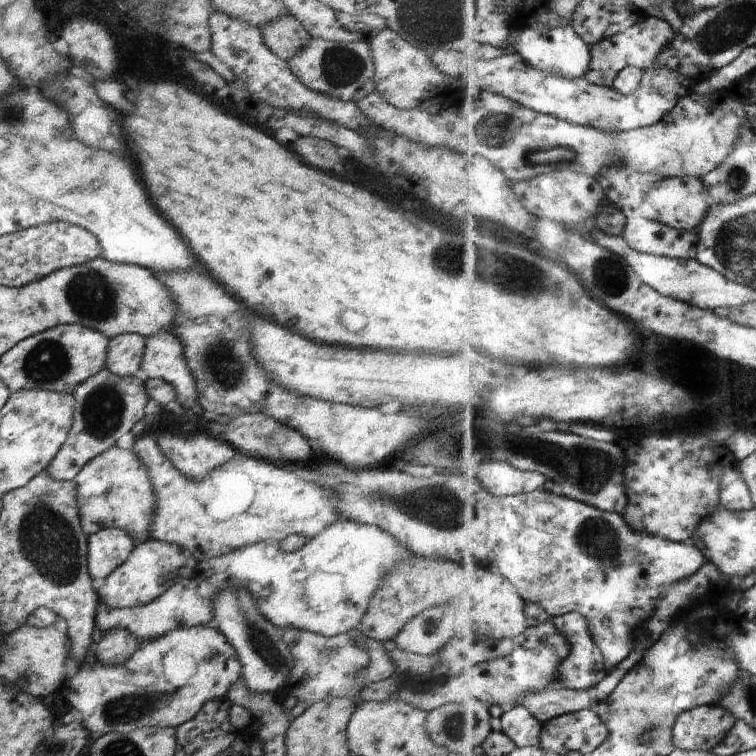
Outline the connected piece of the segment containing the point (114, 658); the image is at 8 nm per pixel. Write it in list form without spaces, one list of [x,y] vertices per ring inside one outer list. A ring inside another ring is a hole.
[[[114,629],[103,633],[100,642],[93,645],[95,656],[105,665],[118,665],[128,660],[139,647],[139,640],[127,630]]]

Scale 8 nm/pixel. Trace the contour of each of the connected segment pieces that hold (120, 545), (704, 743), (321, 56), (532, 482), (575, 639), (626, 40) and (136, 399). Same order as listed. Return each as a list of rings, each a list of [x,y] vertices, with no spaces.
[[[116,527],[99,529],[87,539],[88,574],[97,584],[126,562],[139,544],[130,533]]]
[[[700,705],[681,714],[674,727],[674,744],[689,751],[713,751],[729,736],[738,718],[722,705]]]
[[[319,38],[311,40],[288,61],[292,74],[315,93],[345,103],[356,104],[375,90],[375,66],[369,43],[357,40],[343,43]]]
[[[498,460],[486,462],[478,476],[486,488],[492,488],[496,495],[502,494],[502,496],[534,492],[550,480],[538,472],[518,472],[518,470],[514,472],[514,466]]]
[[[582,612],[557,616],[553,620],[556,626],[569,638],[571,655],[561,666],[561,679],[568,688],[584,690],[598,686],[609,676],[605,654],[601,646],[592,638],[591,622]]]
[[[660,18],[642,20],[628,32],[616,34],[614,38],[608,38],[598,46],[594,46],[594,66],[591,66],[586,77],[591,83],[614,87],[614,80],[617,80],[618,75],[625,68],[640,66],[646,70],[652,68],[658,60],[658,54],[662,54],[662,50],[666,50],[674,42],[674,38],[676,38],[676,32],[668,20],[660,20]]]
[[[106,367],[78,385],[73,395],[76,404],[72,428],[66,442],[45,470],[55,481],[72,481],[91,458],[116,445],[118,438],[128,434],[136,422],[147,419],[144,407],[150,398],[145,389],[145,381],[136,377],[119,377]]]

